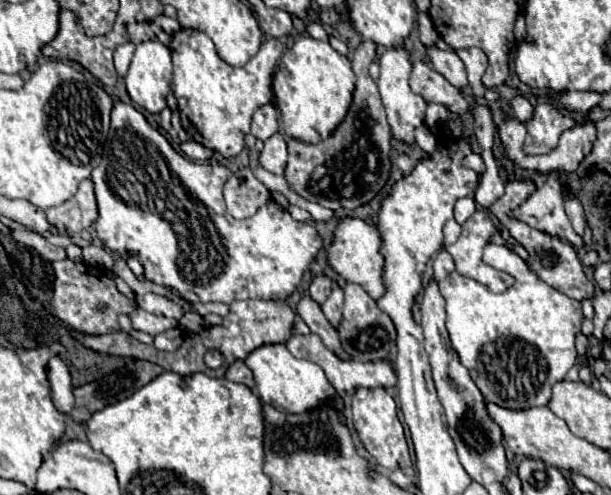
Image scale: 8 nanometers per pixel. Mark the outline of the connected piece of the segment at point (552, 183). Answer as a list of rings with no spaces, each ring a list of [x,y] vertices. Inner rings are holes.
[[[551,172],[541,188],[537,188],[525,204],[521,204],[513,216],[531,228],[547,232],[551,236],[559,236],[561,240],[571,242],[575,248],[583,246],[583,239],[571,226],[565,210],[563,210],[563,192],[559,174]]]

